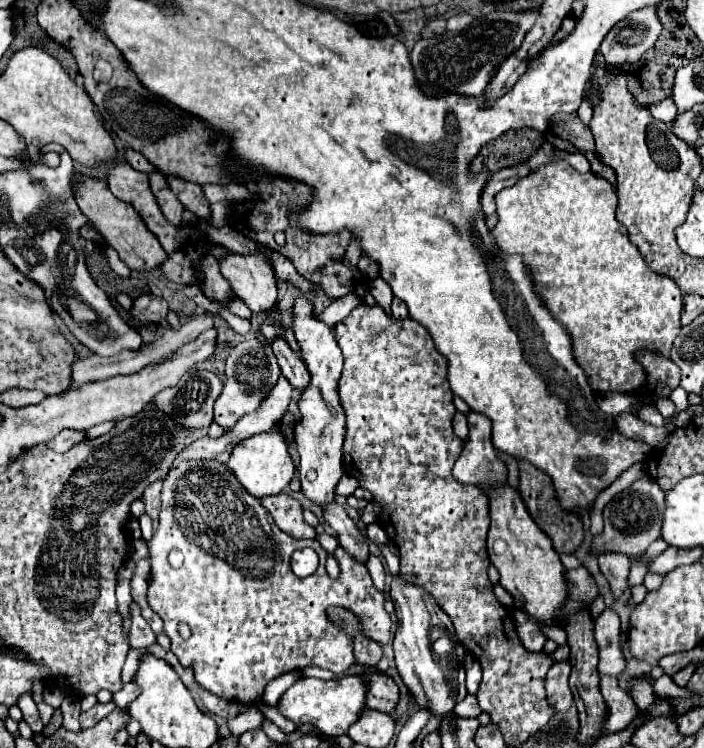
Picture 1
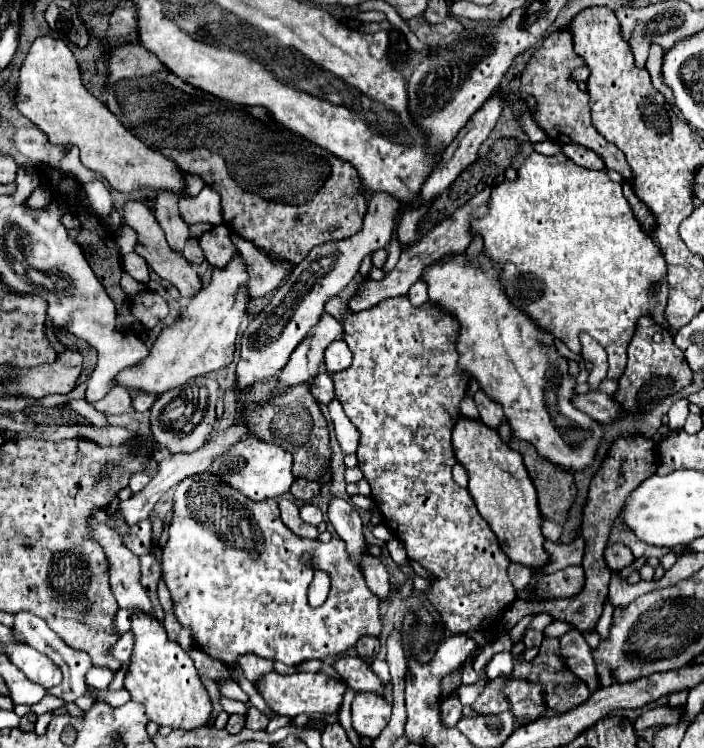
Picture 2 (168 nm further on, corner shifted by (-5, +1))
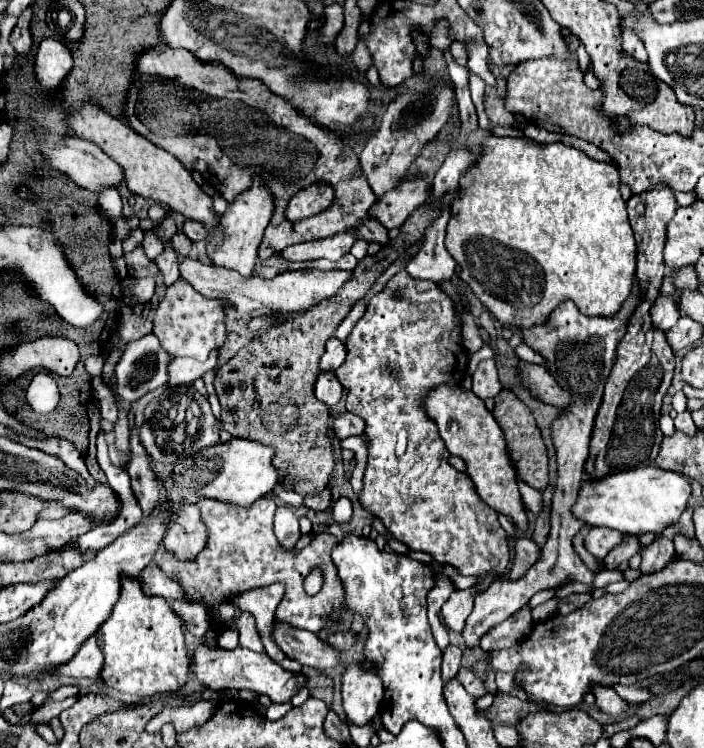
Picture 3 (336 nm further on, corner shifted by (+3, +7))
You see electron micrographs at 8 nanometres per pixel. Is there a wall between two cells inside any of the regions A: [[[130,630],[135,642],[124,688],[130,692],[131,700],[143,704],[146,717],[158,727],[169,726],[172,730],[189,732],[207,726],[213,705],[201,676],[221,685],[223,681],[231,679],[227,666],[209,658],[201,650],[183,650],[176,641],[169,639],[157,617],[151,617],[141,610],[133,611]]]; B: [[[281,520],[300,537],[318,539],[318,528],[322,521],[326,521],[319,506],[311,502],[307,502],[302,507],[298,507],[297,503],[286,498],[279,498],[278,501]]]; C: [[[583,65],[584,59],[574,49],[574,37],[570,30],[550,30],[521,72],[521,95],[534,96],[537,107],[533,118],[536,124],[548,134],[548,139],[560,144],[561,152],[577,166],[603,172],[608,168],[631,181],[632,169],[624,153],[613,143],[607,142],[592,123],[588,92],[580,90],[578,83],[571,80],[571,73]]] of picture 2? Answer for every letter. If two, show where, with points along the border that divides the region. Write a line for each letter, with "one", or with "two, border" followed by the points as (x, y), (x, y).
A: two, border (187, 651), (188, 657), (193, 662), (195, 670), (200, 677)
B: two, border (299, 508), (299, 515), (305, 521), (316, 526)
C: two, border (561, 146), (564, 143), (579, 143), (591, 149), (602, 160), (606, 168)

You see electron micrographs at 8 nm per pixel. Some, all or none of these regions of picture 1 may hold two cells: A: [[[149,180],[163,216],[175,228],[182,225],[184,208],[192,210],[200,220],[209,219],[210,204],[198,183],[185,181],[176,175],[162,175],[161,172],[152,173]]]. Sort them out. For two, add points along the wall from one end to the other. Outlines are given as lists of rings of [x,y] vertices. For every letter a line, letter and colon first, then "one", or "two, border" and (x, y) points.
A: two, border (166, 175), (166, 183), (184, 207)

